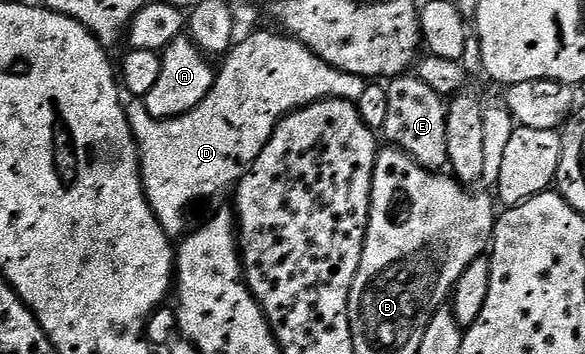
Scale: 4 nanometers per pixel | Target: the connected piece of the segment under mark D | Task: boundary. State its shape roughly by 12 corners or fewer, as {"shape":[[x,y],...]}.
{"shape":[[255,31],[189,113],[126,104],[166,235],[234,188],[279,120],[368,80]]}

